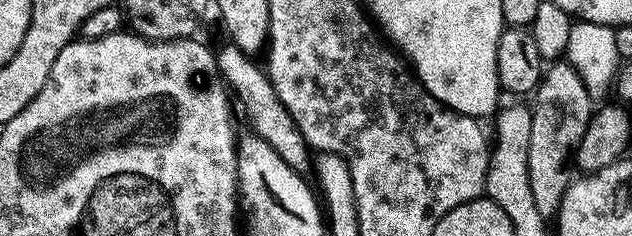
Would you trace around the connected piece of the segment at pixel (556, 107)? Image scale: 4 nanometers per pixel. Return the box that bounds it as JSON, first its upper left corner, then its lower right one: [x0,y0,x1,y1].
[528,62,592,218]

